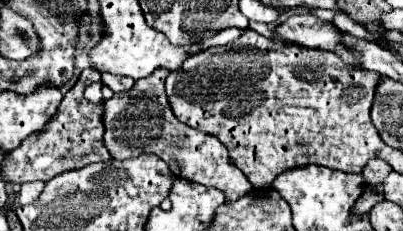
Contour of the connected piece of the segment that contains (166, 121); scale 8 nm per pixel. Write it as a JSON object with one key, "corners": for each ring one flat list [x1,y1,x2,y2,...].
{"corners":[[157,68,151,76,135,80,133,88,127,92,119,92,103,102,105,110,105,146,115,160,127,160,141,154,157,154,165,160,175,176,187,178,191,182,199,182,205,186,213,186,225,194,227,202,235,202,251,190,251,182,231,164,227,148,211,134,185,126,173,114,167,94,165,94,165,68]]}

